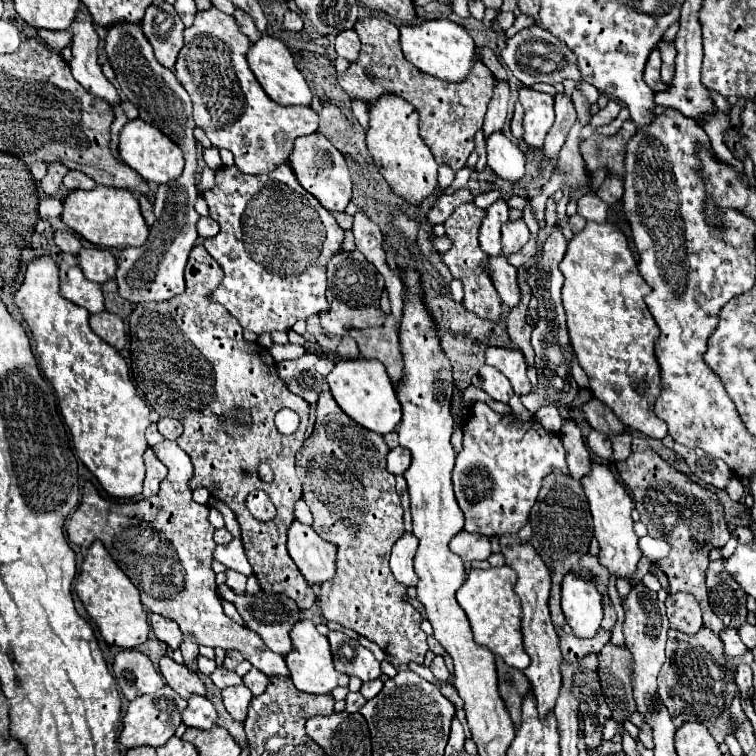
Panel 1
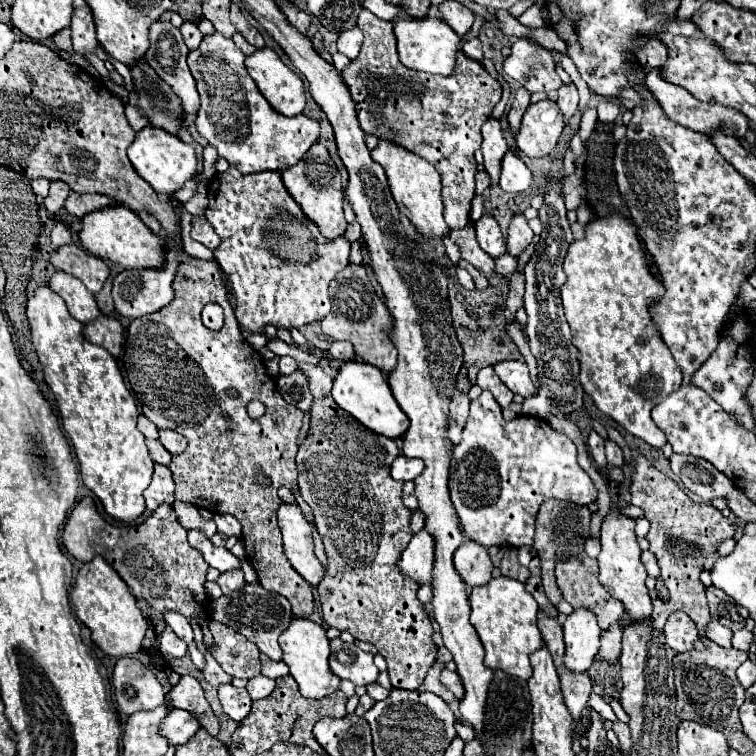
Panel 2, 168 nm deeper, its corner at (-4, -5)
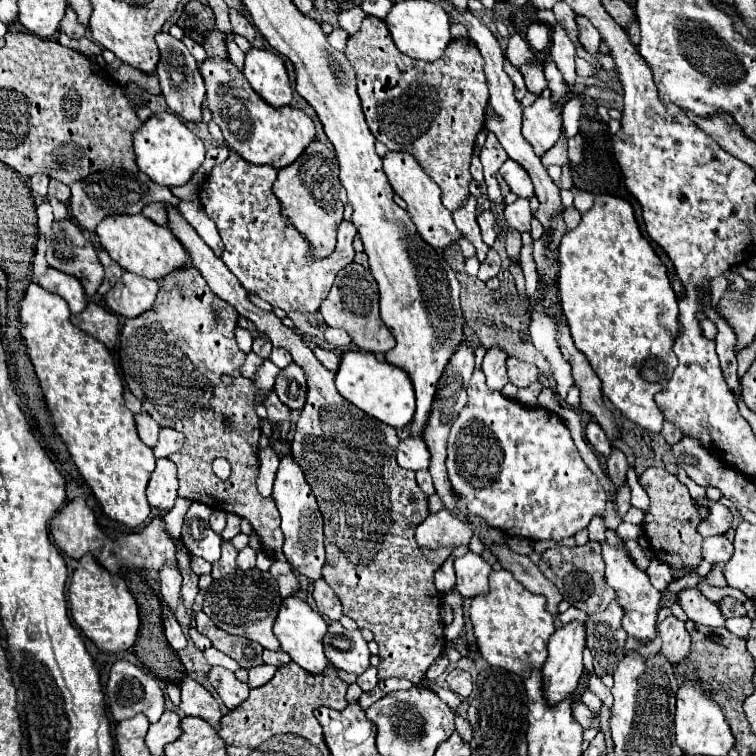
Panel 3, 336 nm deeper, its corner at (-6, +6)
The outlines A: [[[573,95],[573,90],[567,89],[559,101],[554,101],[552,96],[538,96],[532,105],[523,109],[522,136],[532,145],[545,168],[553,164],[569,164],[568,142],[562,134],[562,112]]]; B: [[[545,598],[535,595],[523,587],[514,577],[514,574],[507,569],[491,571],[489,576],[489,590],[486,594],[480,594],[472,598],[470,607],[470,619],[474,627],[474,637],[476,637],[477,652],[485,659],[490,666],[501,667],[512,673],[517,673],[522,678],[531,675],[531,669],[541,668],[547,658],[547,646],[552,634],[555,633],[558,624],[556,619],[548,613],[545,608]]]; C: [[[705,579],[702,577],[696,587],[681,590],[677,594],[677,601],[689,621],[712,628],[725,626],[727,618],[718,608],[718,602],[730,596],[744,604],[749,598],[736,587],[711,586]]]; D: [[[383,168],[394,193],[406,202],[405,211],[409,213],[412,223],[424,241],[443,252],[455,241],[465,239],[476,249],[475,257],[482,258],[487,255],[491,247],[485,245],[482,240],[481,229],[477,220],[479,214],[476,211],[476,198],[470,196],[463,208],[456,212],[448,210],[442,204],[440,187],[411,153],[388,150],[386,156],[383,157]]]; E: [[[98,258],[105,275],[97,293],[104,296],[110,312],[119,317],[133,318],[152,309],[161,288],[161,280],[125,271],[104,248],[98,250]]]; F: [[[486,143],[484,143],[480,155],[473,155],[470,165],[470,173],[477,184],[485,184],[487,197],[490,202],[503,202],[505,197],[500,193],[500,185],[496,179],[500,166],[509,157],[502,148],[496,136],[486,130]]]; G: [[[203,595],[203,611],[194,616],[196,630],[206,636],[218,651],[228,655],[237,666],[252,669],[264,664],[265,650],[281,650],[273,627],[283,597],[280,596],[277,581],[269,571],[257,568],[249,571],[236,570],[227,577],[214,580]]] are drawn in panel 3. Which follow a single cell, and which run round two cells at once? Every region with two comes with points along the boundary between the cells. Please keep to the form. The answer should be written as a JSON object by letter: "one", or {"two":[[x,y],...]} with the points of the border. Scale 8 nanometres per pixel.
{"A":{"two":[[561,133],[556,143],[540,157]]},"B":"one","C":{"two":[[696,587],[709,600],[717,604]]},"D":{"two":[[453,212],[453,222],[463,238]]},"E":{"two":[[124,270],[114,284],[104,297]]},"F":{"two":[[479,156],[483,181],[485,183]]},"G":{"two":[[202,611],[220,628],[232,634],[245,636],[265,649]]}}

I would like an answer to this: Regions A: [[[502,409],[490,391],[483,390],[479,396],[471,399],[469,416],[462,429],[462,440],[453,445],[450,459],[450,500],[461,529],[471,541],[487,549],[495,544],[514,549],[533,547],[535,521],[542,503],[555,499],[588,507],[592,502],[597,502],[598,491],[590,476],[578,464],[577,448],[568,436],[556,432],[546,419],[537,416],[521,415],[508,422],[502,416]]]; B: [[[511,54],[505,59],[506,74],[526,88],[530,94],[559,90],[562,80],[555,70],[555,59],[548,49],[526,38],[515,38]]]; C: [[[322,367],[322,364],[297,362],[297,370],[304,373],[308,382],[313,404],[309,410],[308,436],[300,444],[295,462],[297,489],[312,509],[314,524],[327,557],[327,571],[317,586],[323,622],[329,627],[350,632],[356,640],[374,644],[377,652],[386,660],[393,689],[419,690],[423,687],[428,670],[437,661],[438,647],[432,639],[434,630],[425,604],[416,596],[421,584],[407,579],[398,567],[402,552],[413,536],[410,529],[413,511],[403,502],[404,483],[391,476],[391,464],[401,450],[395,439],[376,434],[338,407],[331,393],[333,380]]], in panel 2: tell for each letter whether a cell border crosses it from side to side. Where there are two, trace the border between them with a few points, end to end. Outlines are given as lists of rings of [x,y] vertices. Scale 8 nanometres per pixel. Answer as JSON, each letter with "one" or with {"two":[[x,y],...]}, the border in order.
{"A":"one","B":"one","C":"one"}

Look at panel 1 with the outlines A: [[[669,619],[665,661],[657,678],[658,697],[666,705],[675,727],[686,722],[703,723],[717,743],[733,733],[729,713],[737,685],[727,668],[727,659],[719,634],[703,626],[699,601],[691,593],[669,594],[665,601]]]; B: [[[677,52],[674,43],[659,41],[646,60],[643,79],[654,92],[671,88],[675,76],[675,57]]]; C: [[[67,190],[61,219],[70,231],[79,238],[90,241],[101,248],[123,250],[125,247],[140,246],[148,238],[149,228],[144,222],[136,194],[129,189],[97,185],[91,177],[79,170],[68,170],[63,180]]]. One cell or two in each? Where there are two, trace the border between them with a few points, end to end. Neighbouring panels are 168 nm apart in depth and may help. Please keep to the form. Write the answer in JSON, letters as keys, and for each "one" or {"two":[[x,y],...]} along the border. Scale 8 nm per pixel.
{"A":{"two":[[703,626],[692,634],[669,628]]},"B":{"two":[[657,45],[661,59],[660,80],[667,88]]},"C":{"two":[[96,186],[89,189],[78,188],[67,191]]}}

